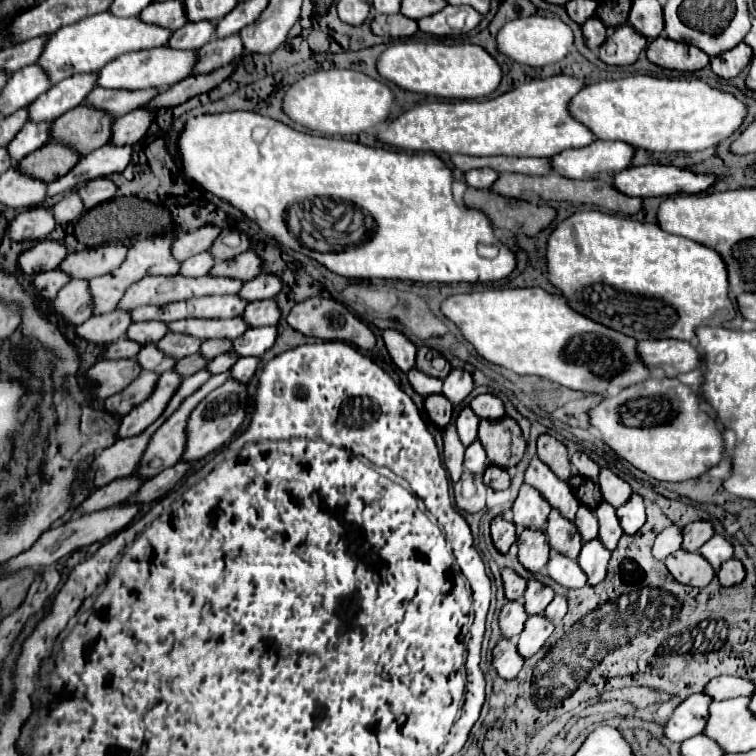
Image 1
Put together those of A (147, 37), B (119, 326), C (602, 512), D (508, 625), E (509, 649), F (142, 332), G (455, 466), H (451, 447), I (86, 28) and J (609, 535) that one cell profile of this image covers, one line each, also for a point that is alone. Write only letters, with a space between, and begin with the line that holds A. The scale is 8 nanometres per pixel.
A I
B
C J
D
E
F
G H

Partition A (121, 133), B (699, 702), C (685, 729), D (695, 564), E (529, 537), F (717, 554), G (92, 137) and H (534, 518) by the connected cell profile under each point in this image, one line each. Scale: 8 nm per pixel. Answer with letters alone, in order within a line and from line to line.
A
B C
D
E
F
G
H

